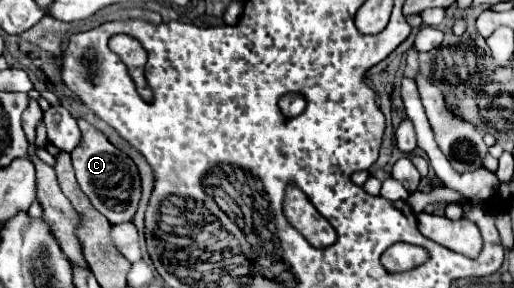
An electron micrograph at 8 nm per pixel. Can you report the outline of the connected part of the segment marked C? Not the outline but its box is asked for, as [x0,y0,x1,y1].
[70,119,142,223]

